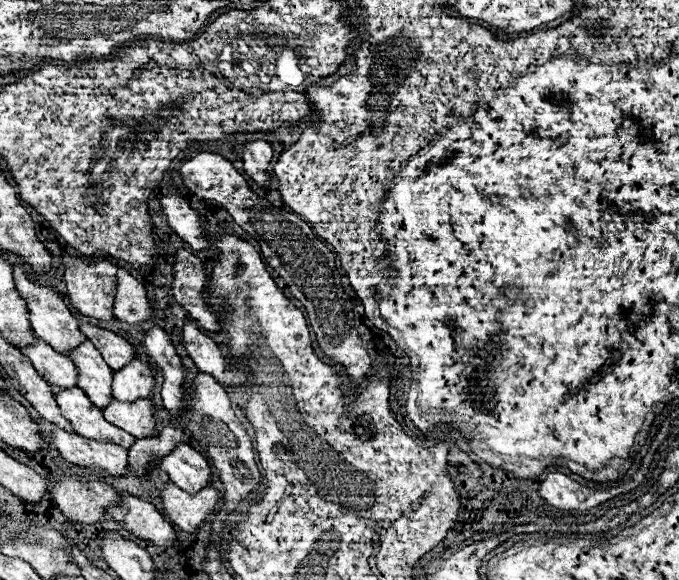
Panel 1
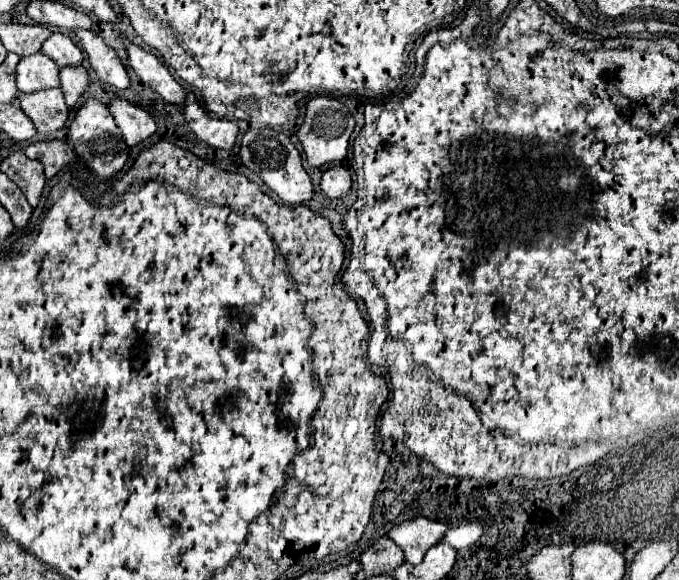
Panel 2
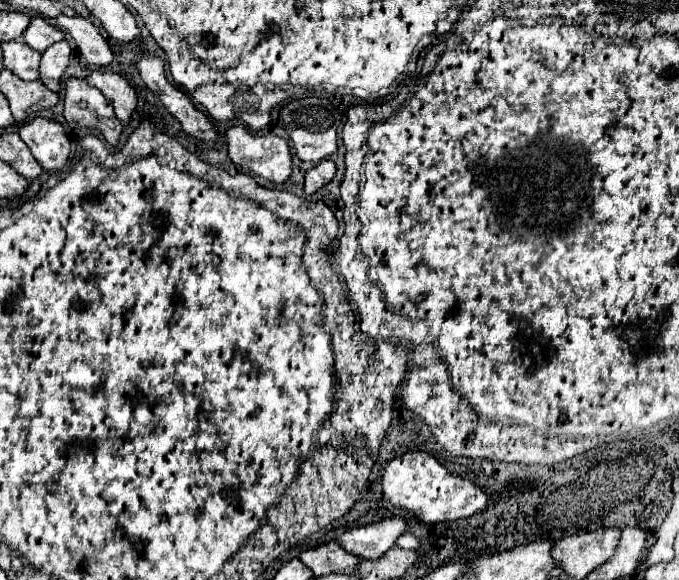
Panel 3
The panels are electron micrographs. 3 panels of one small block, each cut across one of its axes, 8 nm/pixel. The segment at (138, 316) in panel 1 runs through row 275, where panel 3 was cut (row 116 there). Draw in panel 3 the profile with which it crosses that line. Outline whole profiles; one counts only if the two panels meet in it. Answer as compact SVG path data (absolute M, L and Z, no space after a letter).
M94 70L86 76L86 82L92 84L94 88L98 88L114 106L114 112L118 116L120 122L128 124L130 114L136 108L136 92L134 88L116 72L112 70Z

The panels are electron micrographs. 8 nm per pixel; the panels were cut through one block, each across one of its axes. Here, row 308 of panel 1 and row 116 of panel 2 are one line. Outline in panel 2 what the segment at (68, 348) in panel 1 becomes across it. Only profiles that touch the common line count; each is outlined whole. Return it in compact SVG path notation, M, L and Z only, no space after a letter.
M58 88L40 90L34 94L20 94L18 104L34 122L40 136L60 130L68 120L68 106L64 102L62 90Z

